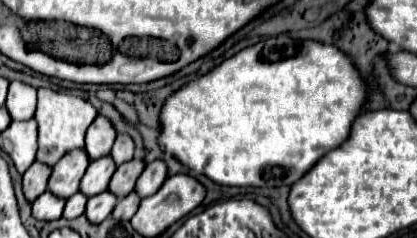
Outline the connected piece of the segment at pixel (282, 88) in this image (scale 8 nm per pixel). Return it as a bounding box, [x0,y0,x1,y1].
[160,36,368,186]

